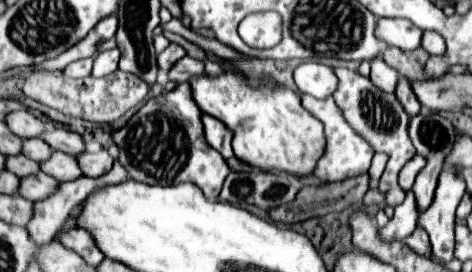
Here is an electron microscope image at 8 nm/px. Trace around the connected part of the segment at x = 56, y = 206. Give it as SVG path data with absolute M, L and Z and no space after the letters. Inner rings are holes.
M115 164L113 170L101 178L81 176L71 182L59 182L61 188L57 188L53 196L47 196L45 200L35 202L33 220L29 220L27 224L31 238L37 244L51 242L81 200L85 200L95 188L101 188L105 184L117 184L117 182L123 182L125 178L127 178L125 168L121 164Z

